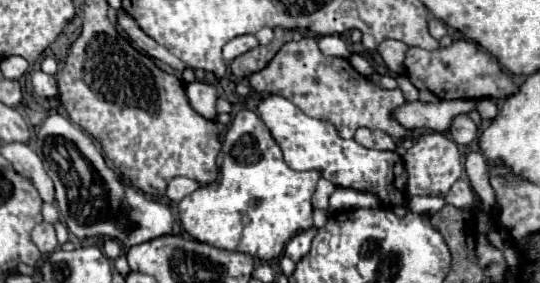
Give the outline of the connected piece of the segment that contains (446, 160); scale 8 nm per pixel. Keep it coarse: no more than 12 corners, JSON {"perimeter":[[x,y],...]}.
{"perimeter":[[421,134],[403,156],[409,196],[447,196],[463,176],[459,148]]}

